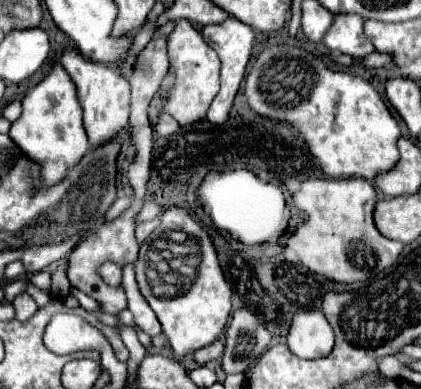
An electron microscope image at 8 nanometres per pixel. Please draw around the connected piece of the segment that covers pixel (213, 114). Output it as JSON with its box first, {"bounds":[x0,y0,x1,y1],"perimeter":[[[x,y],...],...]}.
{"bounds":[201,17,255,125],"perimeter":[[[227,17],[219,25],[205,25],[201,29],[201,35],[217,51],[217,55],[221,59],[221,91],[213,99],[213,103],[211,103],[209,111],[207,111],[207,119],[211,123],[215,123],[215,125],[223,125],[227,121],[227,117],[229,117],[229,111],[231,111],[233,99],[237,95],[239,83],[241,83],[243,75],[245,75],[245,67],[247,67],[249,57],[251,57],[251,47],[253,47],[255,35],[253,35],[253,29],[251,27],[247,27],[239,19],[231,19],[231,17]]]}

